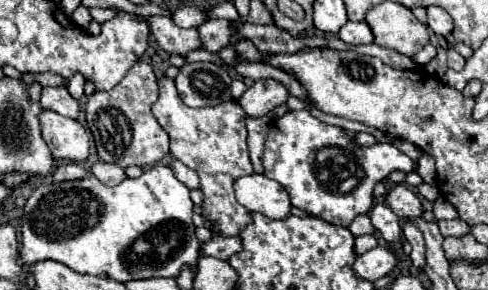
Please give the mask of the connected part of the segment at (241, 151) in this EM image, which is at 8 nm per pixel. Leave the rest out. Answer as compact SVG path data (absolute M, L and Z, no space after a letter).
M163 77L159 79L159 99L153 105L153 115L169 133L171 155L199 175L203 191L201 215L213 223L217 235L231 237L241 233L251 223L251 213L237 203L233 183L235 179L253 173L253 165L247 151L247 115L241 105L237 101L227 101L217 107L191 109L179 99L175 83Z

